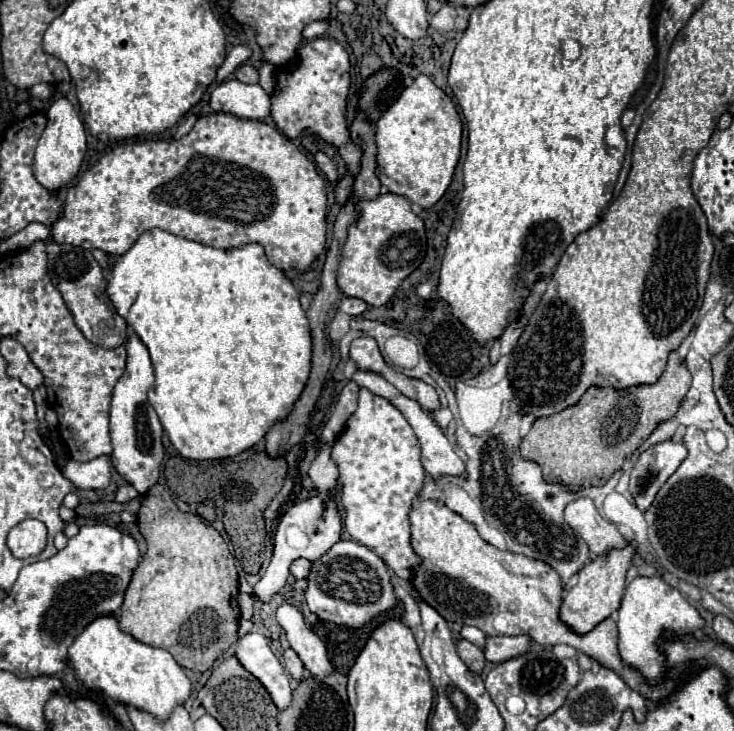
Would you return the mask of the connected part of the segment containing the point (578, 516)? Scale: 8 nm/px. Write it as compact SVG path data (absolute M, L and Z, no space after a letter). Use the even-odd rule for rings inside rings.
M576 498L564 508L564 520L582 536L594 556L606 554L608 548L624 548L626 540L616 526L604 520L590 498Z

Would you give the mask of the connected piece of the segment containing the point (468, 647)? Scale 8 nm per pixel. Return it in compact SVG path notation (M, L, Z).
M460 640L456 644L456 650L458 650L458 656L464 660L464 664L472 670L472 672L482 672L484 664L486 664L486 658L484 658L484 652L474 646L472 642L468 640Z

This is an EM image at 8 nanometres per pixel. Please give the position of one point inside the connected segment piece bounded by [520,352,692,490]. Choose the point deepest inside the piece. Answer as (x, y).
(585, 444)

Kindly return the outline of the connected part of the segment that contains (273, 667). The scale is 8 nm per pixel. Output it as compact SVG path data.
M250 632L242 636L236 642L236 658L250 674L254 674L264 684L278 710L290 706L292 688L288 674L270 650L270 640L264 634Z

